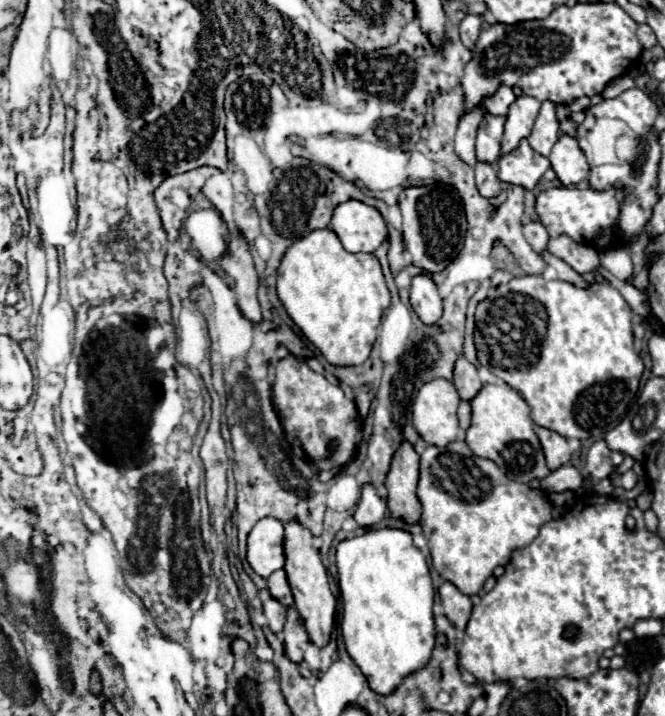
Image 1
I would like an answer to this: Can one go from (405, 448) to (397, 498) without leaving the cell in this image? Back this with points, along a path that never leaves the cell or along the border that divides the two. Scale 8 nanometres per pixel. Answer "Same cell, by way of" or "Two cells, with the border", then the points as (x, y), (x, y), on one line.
Same cell, by way of (410, 473)

